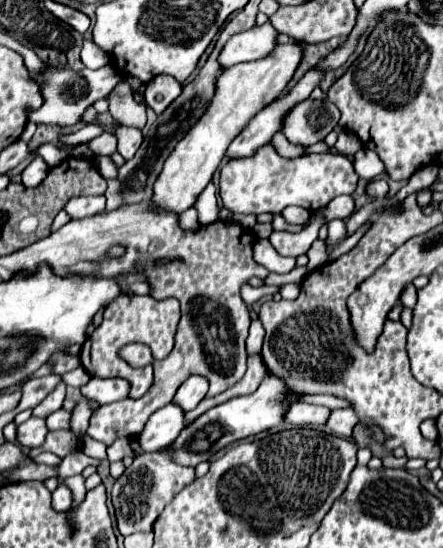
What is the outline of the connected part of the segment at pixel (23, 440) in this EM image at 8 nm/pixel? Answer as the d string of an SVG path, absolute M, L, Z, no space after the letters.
M29 418L25 424L19 424L19 444L21 446L29 446L29 448L35 448L35 446L41 446L45 442L45 436L47 436L47 424L45 424L45 418Z

